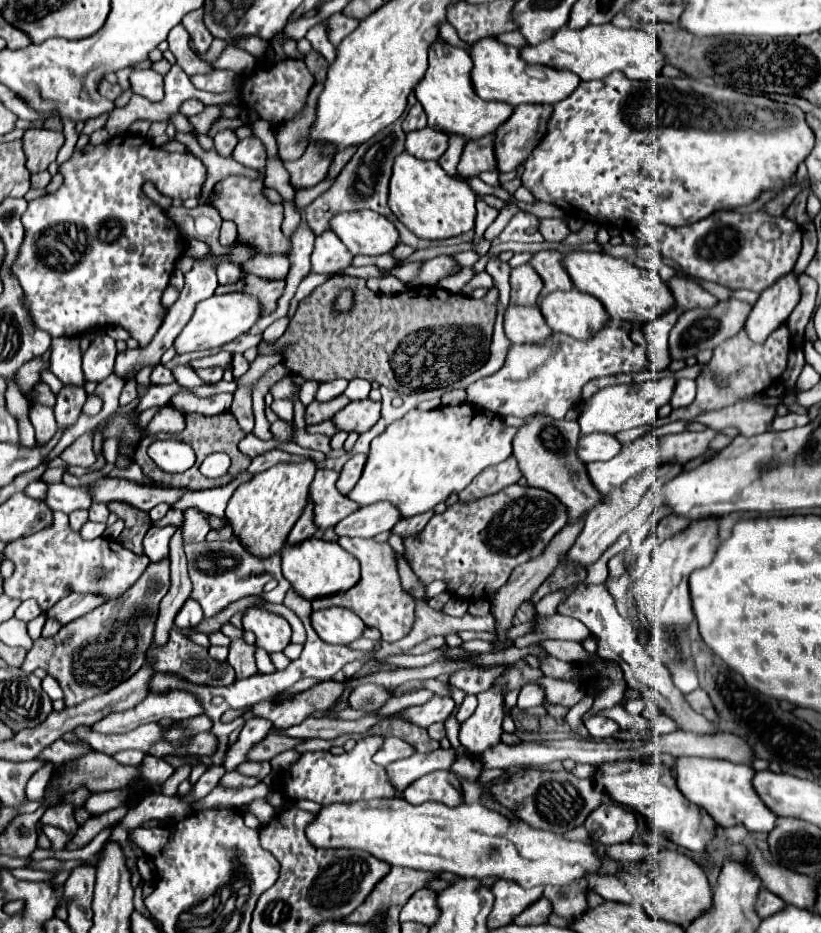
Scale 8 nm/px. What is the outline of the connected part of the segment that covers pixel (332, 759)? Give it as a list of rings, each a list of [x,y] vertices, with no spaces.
[[[366,736],[362,742],[356,744],[356,748],[352,752],[344,752],[340,756],[334,756],[330,752],[306,752],[302,754],[302,758],[282,774],[282,792],[292,798],[292,800],[314,800],[322,806],[328,804],[354,804],[360,800],[370,800],[370,798],[402,798],[402,794],[398,794],[388,778],[386,778],[386,770],[378,764],[372,762],[372,756],[376,754],[376,750],[382,746],[382,738],[380,736]]]

